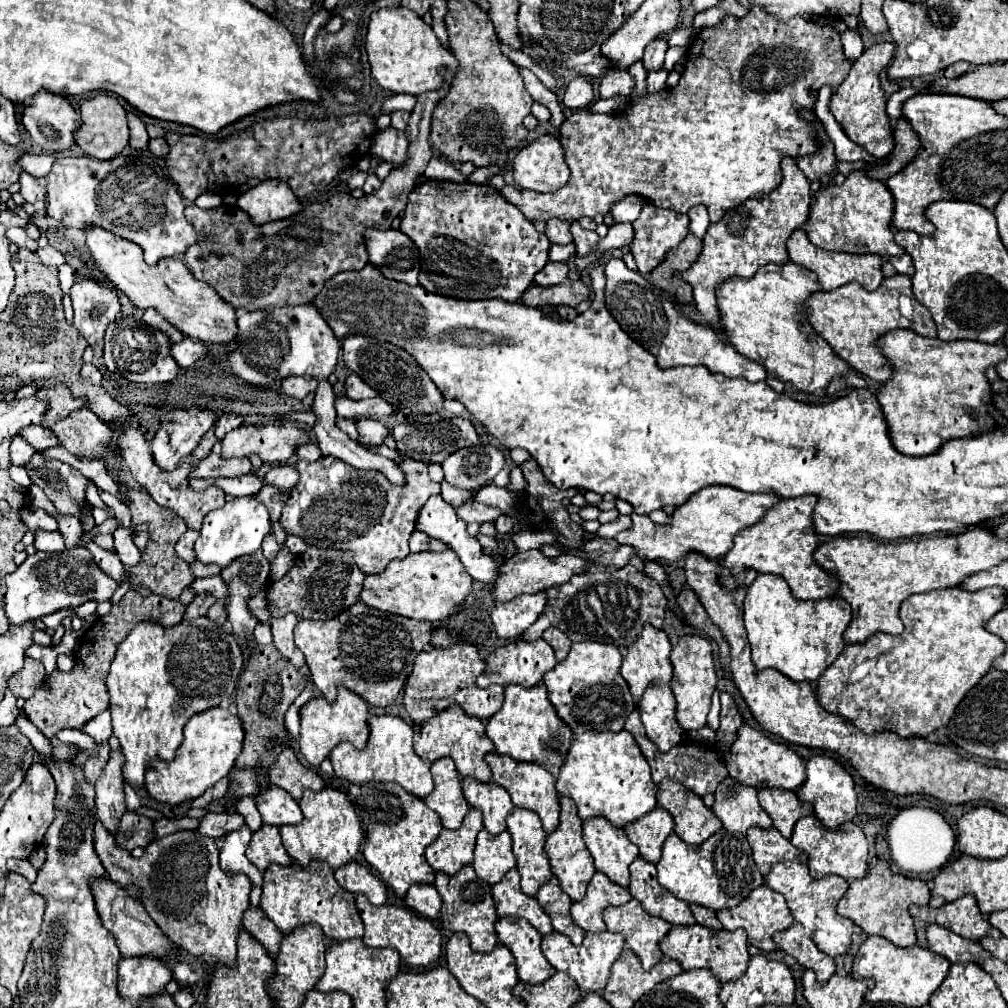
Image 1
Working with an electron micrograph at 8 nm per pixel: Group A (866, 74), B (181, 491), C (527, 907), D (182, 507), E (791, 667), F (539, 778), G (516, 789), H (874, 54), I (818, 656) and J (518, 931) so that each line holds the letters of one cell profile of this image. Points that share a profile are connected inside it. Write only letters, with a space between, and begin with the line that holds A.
A H
B D
C
E I
F G
J

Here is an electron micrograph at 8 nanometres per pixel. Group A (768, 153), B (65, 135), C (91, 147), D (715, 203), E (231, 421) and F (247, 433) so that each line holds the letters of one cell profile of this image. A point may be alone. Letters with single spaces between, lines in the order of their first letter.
A D
B
C
E
F

